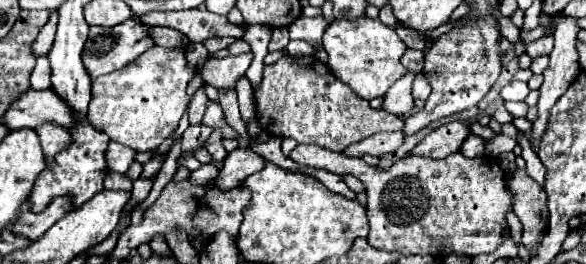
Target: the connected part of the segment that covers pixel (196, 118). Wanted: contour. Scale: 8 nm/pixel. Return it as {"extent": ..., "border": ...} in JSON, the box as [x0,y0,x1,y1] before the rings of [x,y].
{"extent":[188,87,209,125],"border":[[[203,87],[199,88],[188,107],[190,125],[200,125],[202,123],[202,118],[208,102],[209,99],[206,96]]]}

